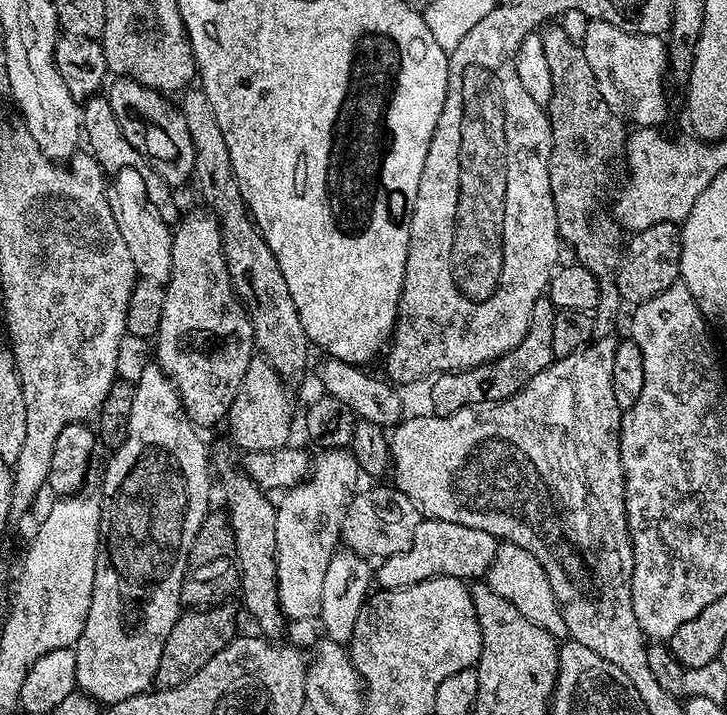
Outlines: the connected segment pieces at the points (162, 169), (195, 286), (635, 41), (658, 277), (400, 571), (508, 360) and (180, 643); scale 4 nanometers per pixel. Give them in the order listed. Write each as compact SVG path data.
M127 78L113 79L107 85L106 95L114 118L118 118L118 126L122 126L126 134L126 142L130 142L145 161L149 160L151 167L170 186L184 184L187 180L189 183L194 176L194 142L179 107L173 101L171 104L167 95Z
M204 211L181 215L175 225L172 233L173 270L164 290L162 322L154 337L155 363L172 379L186 414L201 429L219 420L221 423L227 417L234 394L238 394L238 386L242 386L242 378L246 378L246 370L254 359L252 323L247 310L236 297L236 291L232 289L224 257L224 243L220 237L220 223L211 211Z
M589 20L582 43L586 62L594 70L594 82L612 111L625 121L642 128L663 125L668 114L664 75L669 75L668 46L664 36L643 36L627 32L605 20Z
M662 222L635 233L631 237L632 241L623 245L620 265L616 271L616 285L621 301L628 303L629 300L632 306L641 304L680 280L680 229L680 224Z
M424 518L421 519L414 533L412 548L405 553L381 559L375 569L374 580L384 590L414 586L418 582L426 582L435 576L453 576L465 582L472 582L477 578L487 577L488 568L494 562L497 547L496 537L486 534L486 530L458 526L458 522L442 522Z
M541 298L534 302L532 311L532 325L528 327L526 338L514 346L497 360L489 364L479 364L477 368L470 368L467 372L441 372L431 381L432 408L438 416L452 416L458 410L471 408L473 404L490 404L498 400L505 400L518 394L542 370L552 365L554 359L554 318L558 309L551 300Z
M222 602L205 610L186 610L180 614L167 635L166 646L162 646L155 679L160 688L173 688L198 674L198 670L202 670L202 666L206 666L206 662L210 662L210 658L214 658L238 634L234 622L236 612L230 605Z

